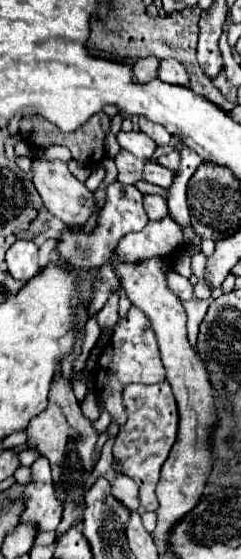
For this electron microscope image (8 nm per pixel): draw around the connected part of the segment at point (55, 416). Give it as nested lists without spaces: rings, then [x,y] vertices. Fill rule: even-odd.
[[[62,375],[54,377],[48,395],[48,407],[44,409],[44,413],[40,413],[30,421],[30,427],[26,431],[30,437],[28,443],[34,443],[38,451],[50,461],[54,487],[58,497],[64,503],[64,515],[62,515],[62,523],[58,525],[58,533],[66,533],[70,525],[84,513],[82,491],[84,491],[84,481],[92,471],[92,451],[98,441],[92,423],[82,415],[78,399],[72,393],[72,383],[68,379],[64,379]]]

